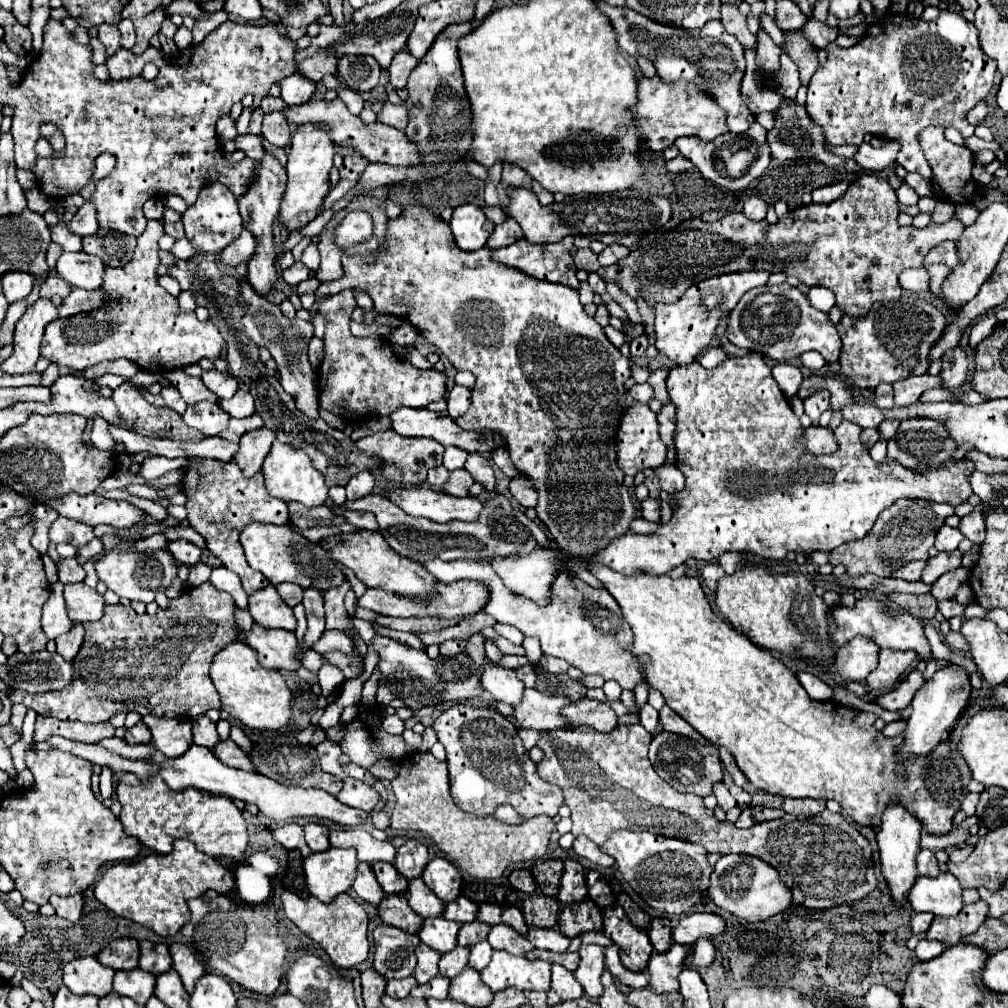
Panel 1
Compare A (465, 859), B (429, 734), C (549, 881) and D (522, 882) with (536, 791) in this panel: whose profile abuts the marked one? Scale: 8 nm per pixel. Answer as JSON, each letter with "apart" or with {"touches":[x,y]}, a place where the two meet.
{"A":{"touches":[456,803]},"B":{"touches":[436,733]},"C":"apart","D":"apart"}

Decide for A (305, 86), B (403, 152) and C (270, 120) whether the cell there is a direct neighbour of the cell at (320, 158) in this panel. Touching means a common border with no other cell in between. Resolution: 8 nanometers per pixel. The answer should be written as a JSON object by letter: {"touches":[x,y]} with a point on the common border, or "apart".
{"A":"apart","B":{"touches":[319,124]},"C":{"touches":[290,139]}}

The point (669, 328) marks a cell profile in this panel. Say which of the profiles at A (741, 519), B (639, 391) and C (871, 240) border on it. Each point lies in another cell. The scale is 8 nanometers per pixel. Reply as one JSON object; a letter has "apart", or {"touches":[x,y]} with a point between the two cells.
{"A":{"touches":[685,364]},"B":"apart","C":{"touches":[709,278]}}

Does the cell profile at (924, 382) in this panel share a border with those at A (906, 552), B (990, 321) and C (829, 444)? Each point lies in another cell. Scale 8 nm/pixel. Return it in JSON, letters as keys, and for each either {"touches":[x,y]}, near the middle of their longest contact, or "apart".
{"A":"apart","B":"apart","C":"apart"}

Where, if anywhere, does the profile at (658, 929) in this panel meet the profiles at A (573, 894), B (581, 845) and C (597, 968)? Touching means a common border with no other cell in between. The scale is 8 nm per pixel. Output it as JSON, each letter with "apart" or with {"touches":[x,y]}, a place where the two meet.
{"A":"apart","B":"apart","C":"apart"}

